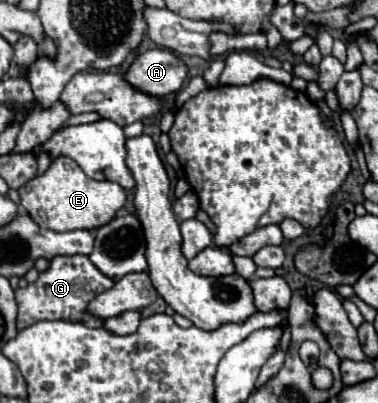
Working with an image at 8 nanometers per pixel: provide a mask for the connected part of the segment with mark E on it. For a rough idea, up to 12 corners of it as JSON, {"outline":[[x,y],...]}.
{"outline":[[70,157],[18,189],[52,231],[98,229],[126,203]]}

